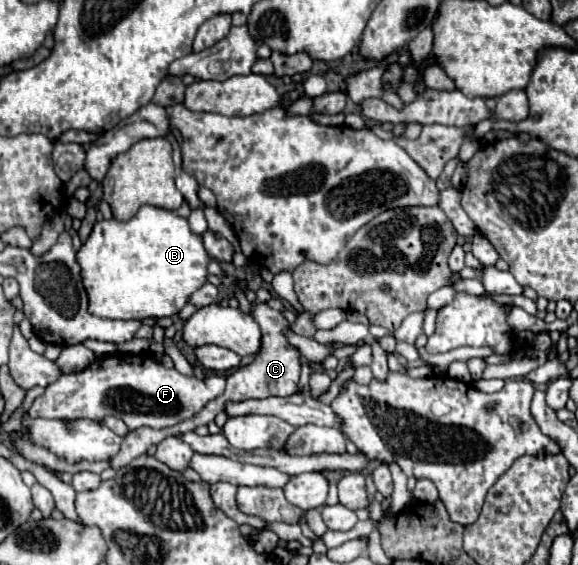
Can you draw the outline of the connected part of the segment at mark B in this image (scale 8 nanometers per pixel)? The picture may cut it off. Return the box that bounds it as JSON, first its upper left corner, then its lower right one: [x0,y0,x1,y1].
[77,205,211,319]

